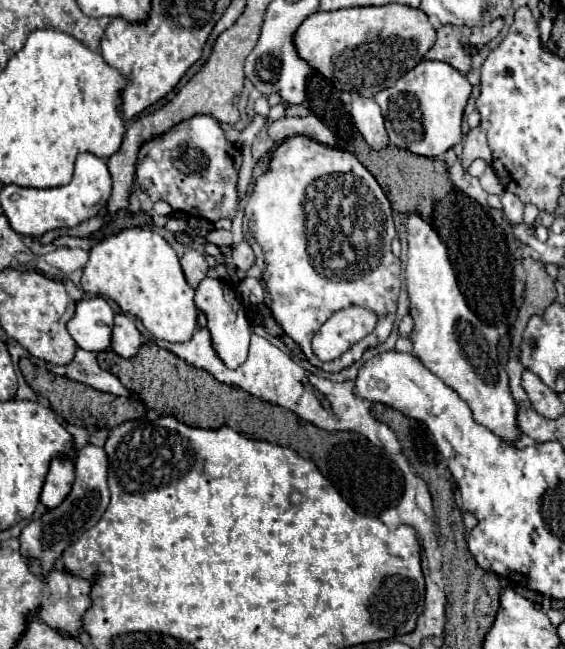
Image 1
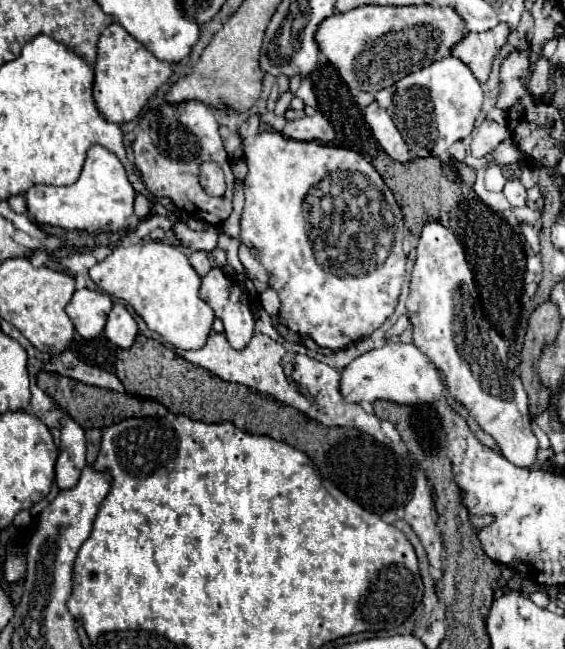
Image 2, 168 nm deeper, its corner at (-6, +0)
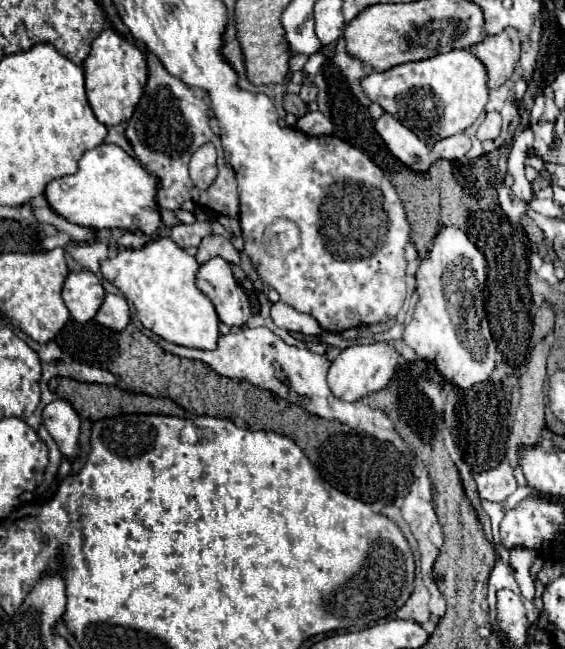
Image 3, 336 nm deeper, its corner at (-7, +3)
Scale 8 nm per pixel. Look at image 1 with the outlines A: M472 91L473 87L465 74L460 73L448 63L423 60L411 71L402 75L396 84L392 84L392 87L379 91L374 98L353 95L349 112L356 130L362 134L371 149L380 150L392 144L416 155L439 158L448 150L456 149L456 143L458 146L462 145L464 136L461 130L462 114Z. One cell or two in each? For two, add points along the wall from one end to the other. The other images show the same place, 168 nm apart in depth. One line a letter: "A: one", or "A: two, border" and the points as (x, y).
A: two, border (374, 98), (379, 106), (389, 143)

